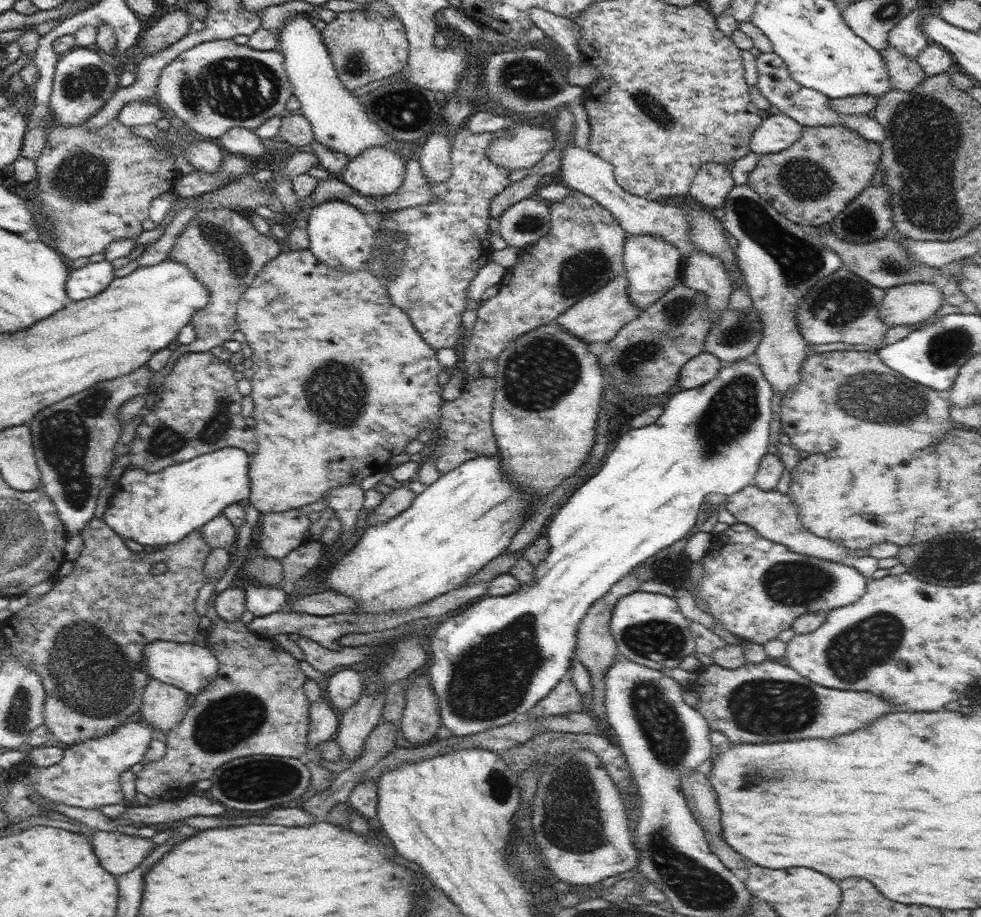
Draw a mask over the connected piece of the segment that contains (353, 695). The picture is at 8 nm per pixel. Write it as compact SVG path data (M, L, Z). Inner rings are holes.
M336 669L328 678L324 698L338 713L341 713L360 700L362 690L364 690L364 680L359 672L352 669Z

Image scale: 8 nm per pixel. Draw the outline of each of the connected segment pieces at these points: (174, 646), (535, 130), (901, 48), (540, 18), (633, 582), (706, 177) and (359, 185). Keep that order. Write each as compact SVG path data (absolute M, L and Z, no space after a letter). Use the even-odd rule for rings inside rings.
M156 640L143 649L143 666L150 677L164 684L172 684L190 695L206 689L217 673L217 658L211 650L192 643L177 643L176 641Z
M525 121L498 130L495 140L486 148L486 157L508 171L532 169L553 150L556 139L544 127L534 127Z
M925 1L888 31L889 46L898 48L898 52L906 54L909 58L917 58L929 42L922 30L922 20L928 11L926 7Z
M530 7L530 20L534 26L544 31L544 34L555 40L564 50L570 64L583 66L582 52L580 52L580 28L573 24L573 20L566 17L559 17L544 8Z
M632 569L628 574L620 578L618 583L610 588L605 596L602 596L600 600L590 606L586 616L584 616L581 624L577 627L577 646L575 647L576 659L586 667L586 670L591 676L593 692L592 701L590 702L590 708L592 708L590 713L594 712L593 717L601 723L605 723L606 714L606 707L604 706L604 674L608 672L610 666L617 662L616 655L618 654L616 642L614 642L612 632L610 631L612 612L620 598L632 592L637 592L642 584L643 582L640 578L636 578L634 569Z
M706 162L692 180L688 199L709 210L723 207L735 183L730 168L718 162Z
M376 146L349 160L342 180L371 199L394 195L404 181L406 159L392 147Z

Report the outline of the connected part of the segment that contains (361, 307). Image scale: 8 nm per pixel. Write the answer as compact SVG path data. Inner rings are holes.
M309 250L282 252L260 269L252 284L237 302L236 320L239 330L245 336L245 342L253 350L252 393L254 410L252 418L256 422L255 431L258 443L256 452L251 456L250 470L250 497L258 512L265 516L270 512L298 509L306 504L312 504L324 498L324 493L340 485L358 483L378 471L385 470L387 463L396 455L404 452L406 445L416 439L420 430L436 430L442 421L442 389L437 386L438 377L444 367L436 357L437 350L432 348L420 332L414 328L409 316L396 306L389 297L386 284L367 269L360 271L336 270L318 258Z

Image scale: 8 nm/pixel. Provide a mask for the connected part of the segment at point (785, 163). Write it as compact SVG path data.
M846 126L804 127L800 138L781 152L758 156L747 186L782 216L815 229L832 222L869 185L881 159L881 146Z

